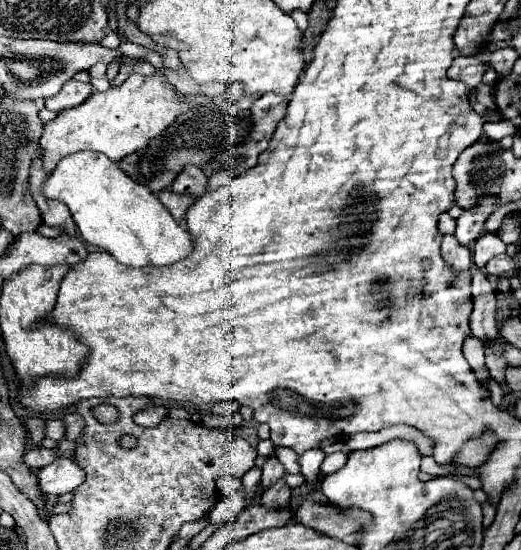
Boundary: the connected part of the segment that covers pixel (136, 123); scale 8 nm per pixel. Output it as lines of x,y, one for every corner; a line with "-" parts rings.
166,69
156,71
150,77
132,73
120,87
112,87
104,93
92,93
82,105
60,111
58,117
44,125
40,137
42,145
42,169
50,175
58,161
66,155
78,151
100,151
112,161
120,161
126,155
144,149
150,139
158,137
180,113
192,109
194,105
182,101
182,95
166,81

